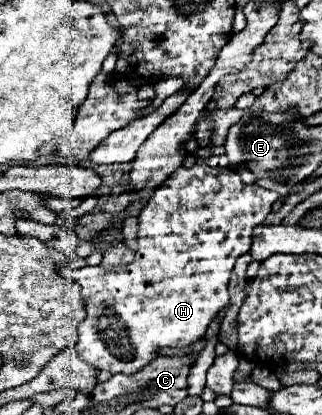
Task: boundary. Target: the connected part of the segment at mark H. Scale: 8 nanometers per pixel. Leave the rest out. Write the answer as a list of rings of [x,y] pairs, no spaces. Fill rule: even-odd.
[[[194,165],[194,167],[190,167],[190,169],[188,169],[188,167],[182,167],[182,169],[178,169],[178,173],[172,173],[172,175],[154,191],[154,197],[152,197],[152,199],[148,201],[148,205],[146,205],[146,209],[150,207],[150,211],[146,211],[146,213],[152,213],[152,211],[158,211],[158,213],[164,213],[164,211],[172,211],[172,213],[186,211],[186,217],[188,217],[188,211],[190,211],[190,215],[192,215],[190,221],[184,221],[184,225],[182,225],[182,221],[170,221],[170,225],[166,225],[166,221],[164,221],[164,223],[158,223],[158,219],[154,219],[154,223],[150,223],[150,225],[140,223],[140,235],[138,235],[138,239],[136,239],[138,249],[136,249],[136,255],[134,255],[134,261],[132,261],[132,263],[114,265],[114,267],[108,267],[108,269],[102,267],[102,265],[94,265],[94,267],[92,267],[92,265],[84,265],[84,267],[80,267],[80,269],[70,269],[68,265],[60,265],[60,267],[58,267],[58,273],[60,273],[62,277],[70,277],[70,281],[80,283],[80,287],[82,287],[82,297],[84,297],[84,301],[86,301],[86,307],[84,307],[84,309],[86,309],[86,317],[84,317],[84,321],[80,321],[78,341],[76,341],[76,351],[78,351],[80,359],[86,361],[88,365],[96,367],[96,369],[106,369],[106,371],[110,371],[110,373],[136,373],[138,369],[142,369],[146,363],[150,363],[150,361],[156,357],[156,351],[158,351],[160,347],[182,347],[182,345],[186,345],[186,343],[190,343],[190,341],[198,341],[198,337],[202,337],[202,335],[206,333],[210,321],[228,305],[228,279],[230,279],[230,271],[232,271],[236,259],[238,259],[240,255],[244,255],[244,253],[250,251],[252,227],[254,227],[256,223],[262,223],[262,221],[266,219],[266,215],[270,213],[270,207],[272,207],[278,199],[280,199],[280,195],[276,192],[262,189],[262,187],[258,187],[258,185],[246,185],[246,183],[240,179],[240,173],[234,171],[232,167]],[[212,199],[220,199],[220,211],[218,211],[214,217],[210,217],[210,219],[198,217],[198,215],[202,215],[202,213],[214,213],[214,211],[212,211],[212,209],[214,209],[214,207],[212,207],[214,203],[210,203]]]

